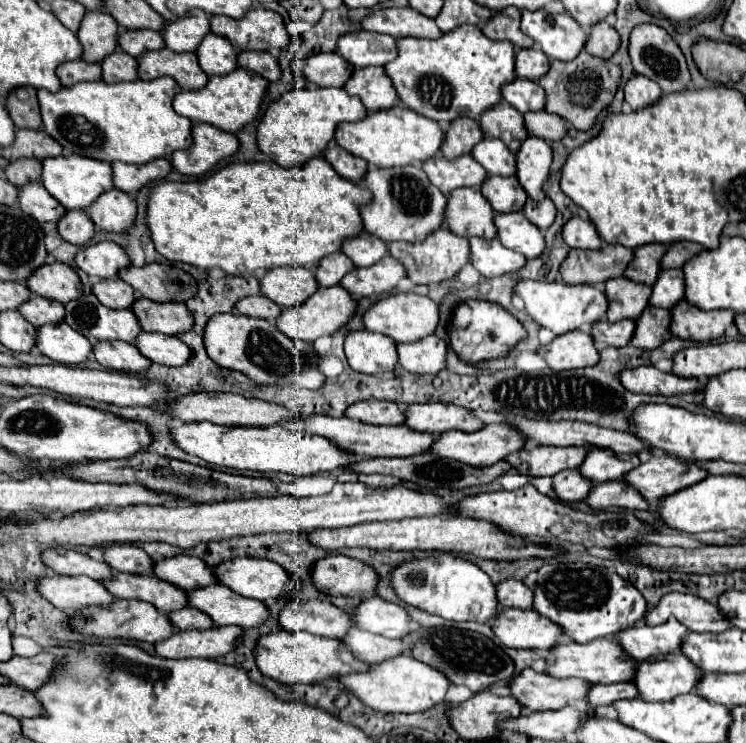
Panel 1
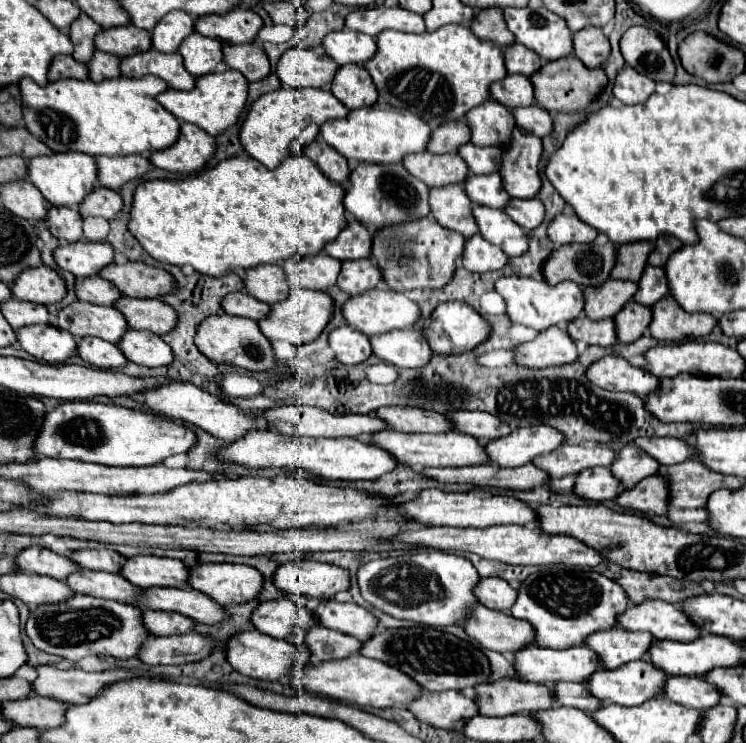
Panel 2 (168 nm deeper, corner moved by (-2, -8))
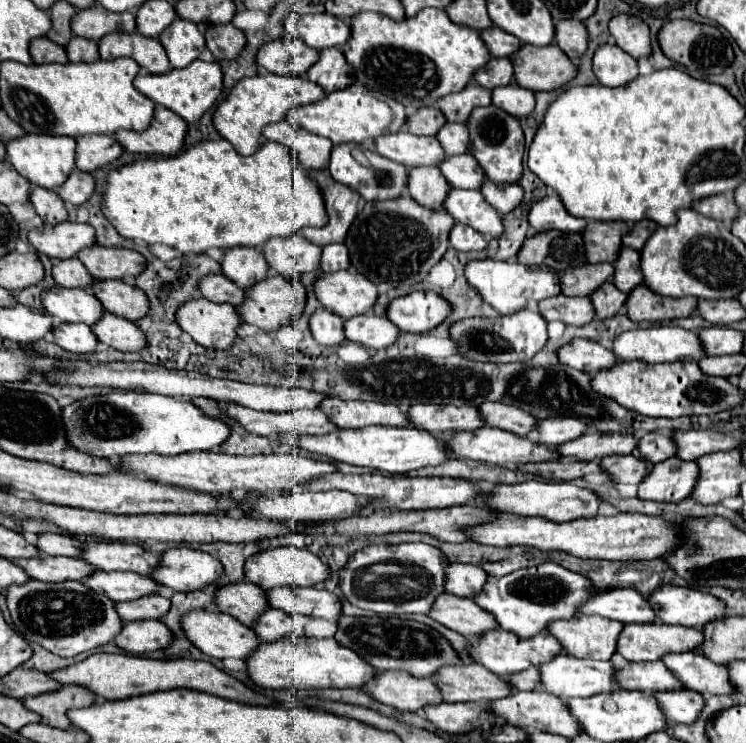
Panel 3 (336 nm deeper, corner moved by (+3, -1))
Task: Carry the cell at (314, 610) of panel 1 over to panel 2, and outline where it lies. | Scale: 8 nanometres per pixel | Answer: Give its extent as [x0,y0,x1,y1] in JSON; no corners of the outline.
[251,598,317,638]

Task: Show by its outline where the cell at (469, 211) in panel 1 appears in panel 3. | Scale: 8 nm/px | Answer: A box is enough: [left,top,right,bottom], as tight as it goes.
[408,167,450,209]

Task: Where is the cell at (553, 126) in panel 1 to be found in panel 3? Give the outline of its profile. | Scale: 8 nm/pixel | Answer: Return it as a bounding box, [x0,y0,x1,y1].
[492,85,536,119]

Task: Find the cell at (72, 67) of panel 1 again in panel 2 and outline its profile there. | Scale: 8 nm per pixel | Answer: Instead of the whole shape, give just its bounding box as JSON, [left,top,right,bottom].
[47,56,87,82]

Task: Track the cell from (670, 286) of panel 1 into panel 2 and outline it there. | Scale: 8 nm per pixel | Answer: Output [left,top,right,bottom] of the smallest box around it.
[633,264,669,306]

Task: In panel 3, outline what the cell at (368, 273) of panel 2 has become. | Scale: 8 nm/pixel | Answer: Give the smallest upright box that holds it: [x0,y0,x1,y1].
[322,245,350,273]

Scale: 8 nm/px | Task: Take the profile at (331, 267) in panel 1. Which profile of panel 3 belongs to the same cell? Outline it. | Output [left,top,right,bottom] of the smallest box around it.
[262,233,322,279]

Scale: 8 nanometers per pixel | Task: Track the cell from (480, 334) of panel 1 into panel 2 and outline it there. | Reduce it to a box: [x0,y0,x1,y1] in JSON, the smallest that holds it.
[423,302,489,354]

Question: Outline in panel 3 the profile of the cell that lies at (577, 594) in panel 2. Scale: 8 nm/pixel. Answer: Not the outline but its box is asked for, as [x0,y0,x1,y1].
[474,563,600,637]

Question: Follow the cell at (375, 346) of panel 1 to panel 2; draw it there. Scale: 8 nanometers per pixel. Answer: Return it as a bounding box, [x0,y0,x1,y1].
[329,324,373,364]

